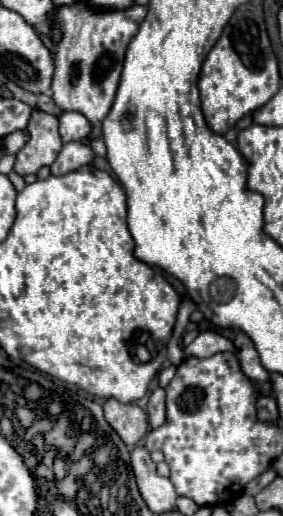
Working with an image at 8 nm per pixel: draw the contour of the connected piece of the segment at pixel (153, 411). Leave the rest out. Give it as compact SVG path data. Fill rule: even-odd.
M156 389L152 395L150 395L150 401L148 401L148 421L150 421L150 427L156 429L160 427L164 421L166 421L166 393L164 389Z

